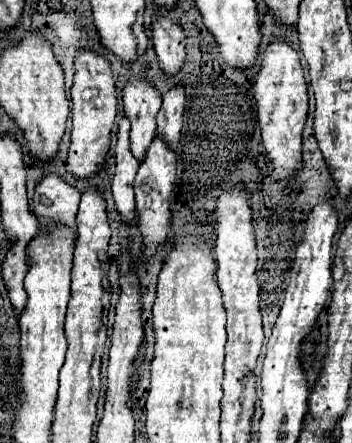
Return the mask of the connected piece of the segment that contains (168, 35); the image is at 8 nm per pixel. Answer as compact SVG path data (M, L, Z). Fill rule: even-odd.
M158 16L154 22L152 42L154 42L158 64L164 72L164 76L174 78L182 70L184 58L186 58L186 52L184 52L186 36L184 36L182 28L176 26L170 18Z

